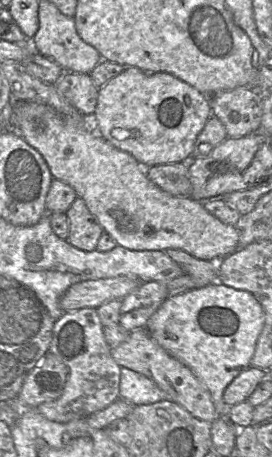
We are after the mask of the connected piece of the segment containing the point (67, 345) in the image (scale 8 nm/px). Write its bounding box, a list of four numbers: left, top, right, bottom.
[35,308,120,423]

